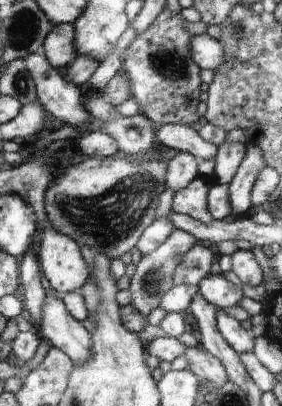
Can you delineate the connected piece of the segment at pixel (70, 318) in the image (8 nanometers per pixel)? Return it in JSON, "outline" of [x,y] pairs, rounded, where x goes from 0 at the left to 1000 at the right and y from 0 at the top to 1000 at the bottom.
{"outline":[[[167,722],[135,823],[255,882],[262,904],[301,899],[323,879],[323,820],[248,771],[216,734]]]}

